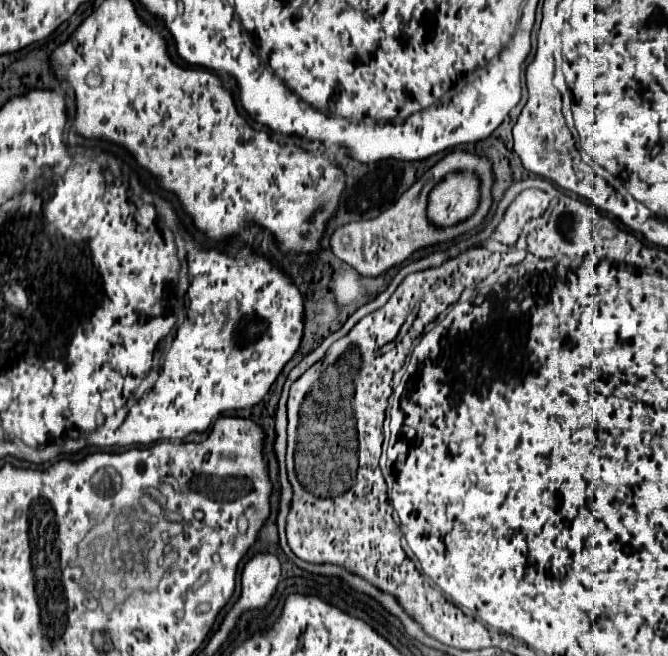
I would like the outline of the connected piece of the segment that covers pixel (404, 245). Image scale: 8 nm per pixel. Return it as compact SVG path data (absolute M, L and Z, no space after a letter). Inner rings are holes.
M462 148L458 150L452 150L450 154L446 154L442 160L438 160L420 180L416 180L416 184L406 190L398 202L394 206L390 206L388 210L384 210L378 218L374 220L360 220L360 222L352 222L352 224L346 224L342 228L338 228L334 234L332 234L332 252L344 260L346 264L350 264L360 276L380 276L384 274L386 270L390 270L392 266L396 264L402 264L406 262L414 252L422 250L422 248L428 248L428 246L436 246L436 244L448 244L452 240L456 240L458 236L474 230L476 226L480 226L490 210L492 204L484 204L480 202L480 208L478 208L478 214L474 214L470 220L458 224L458 226L452 226L452 228L434 228L428 224L426 220L426 198L428 198L428 192L432 190L432 186L442 180L446 174L450 172L456 172L456 170L466 170L466 168L474 168L476 174L480 176L482 184L486 186L494 186L494 172L492 172L492 162L486 158L486 156L478 156L478 154L470 154ZM348 236L350 242L344 244L342 238Z

